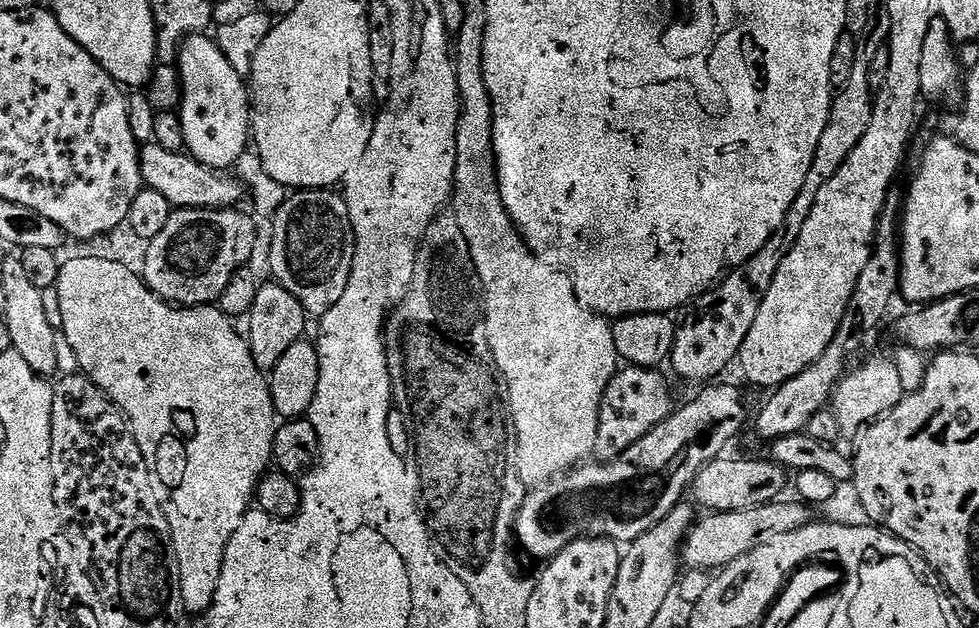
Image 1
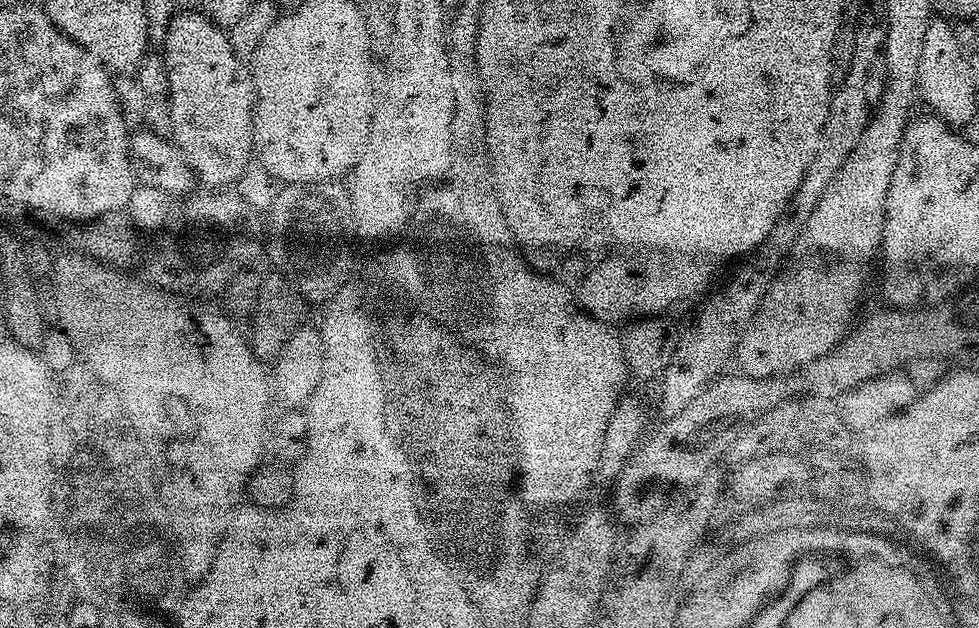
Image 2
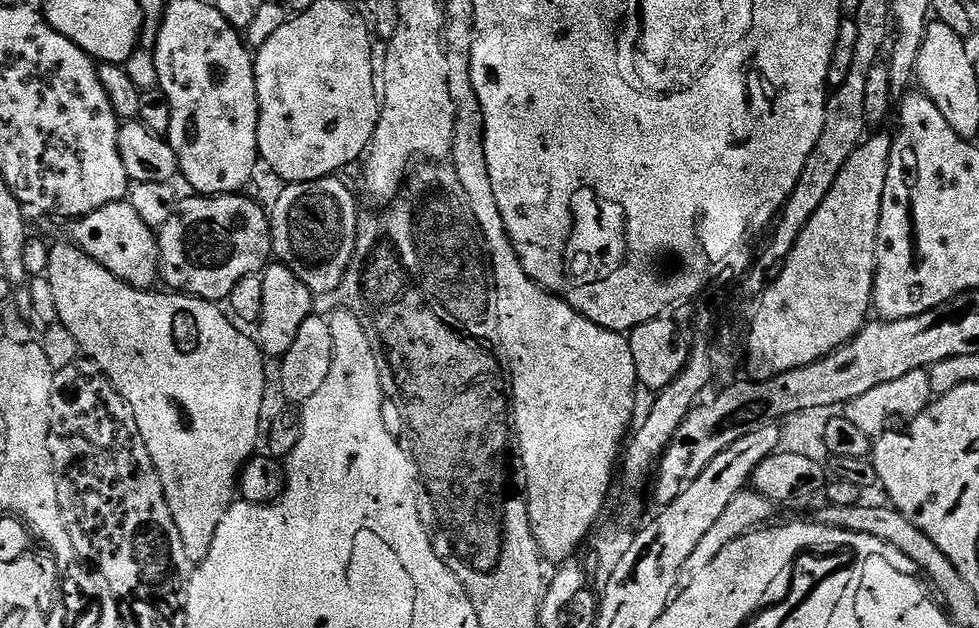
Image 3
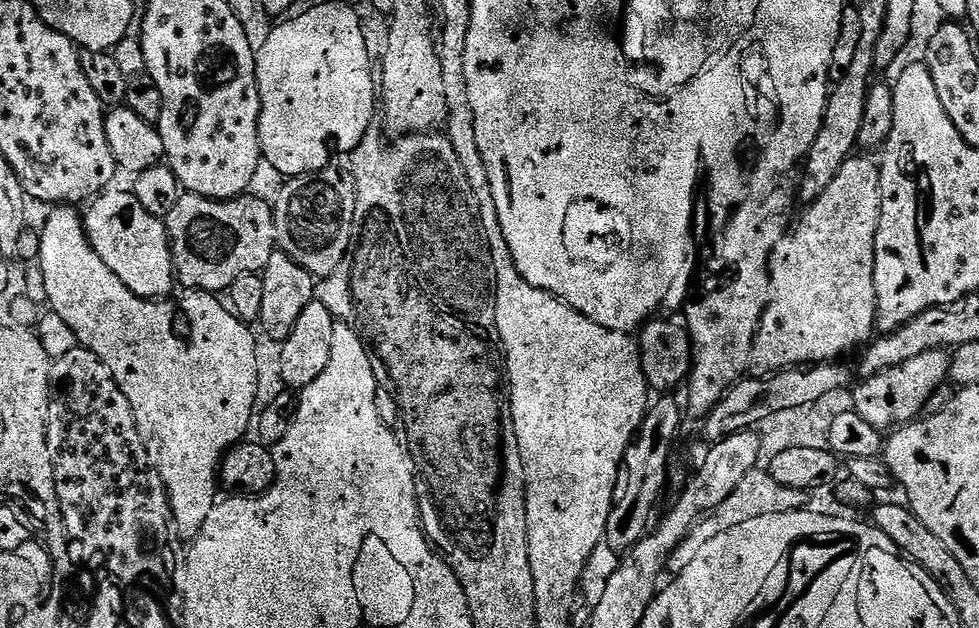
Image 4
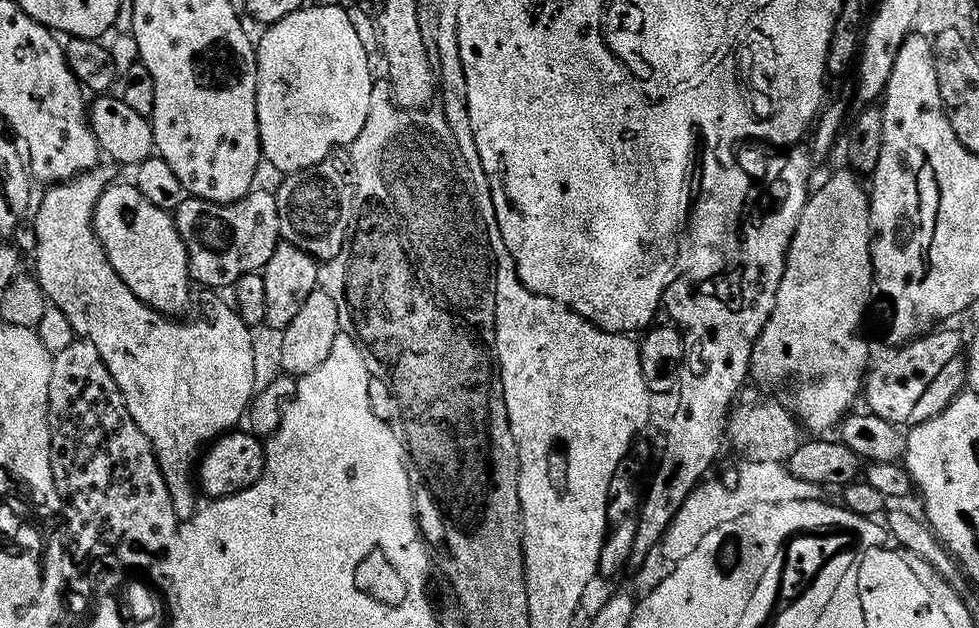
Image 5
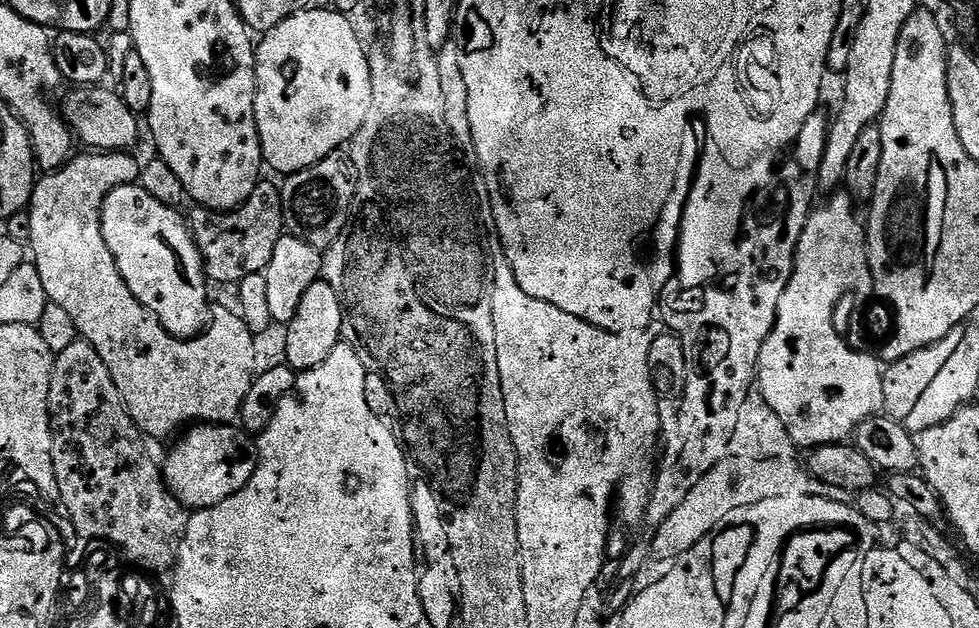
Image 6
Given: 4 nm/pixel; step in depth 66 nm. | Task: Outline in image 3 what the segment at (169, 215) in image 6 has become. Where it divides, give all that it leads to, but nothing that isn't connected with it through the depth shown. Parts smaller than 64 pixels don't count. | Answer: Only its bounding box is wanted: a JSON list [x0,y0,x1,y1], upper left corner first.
[72,199,160,290]

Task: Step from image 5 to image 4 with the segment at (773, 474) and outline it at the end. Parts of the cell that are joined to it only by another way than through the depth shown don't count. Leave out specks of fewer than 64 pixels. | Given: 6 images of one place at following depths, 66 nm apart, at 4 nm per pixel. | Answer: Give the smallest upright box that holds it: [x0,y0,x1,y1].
[667,470,805,574]

